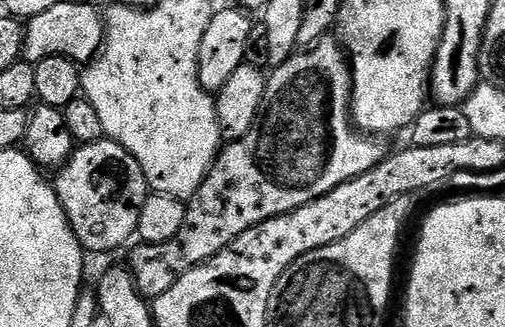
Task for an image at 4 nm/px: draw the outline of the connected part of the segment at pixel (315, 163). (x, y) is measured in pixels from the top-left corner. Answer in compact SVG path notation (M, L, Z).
M337 38L321 39L315 47L299 50L288 61L284 61L284 65L273 68L266 80L264 101L252 129L248 129L244 137L229 140L219 150L206 180L186 203L184 229L180 229L172 241L142 243L131 253L128 269L134 275L138 292L150 301L160 298L168 293L168 289L172 289L172 285L176 285L176 281L180 281L184 273L199 267L201 263L210 262L212 257L248 233L248 229L324 198L332 193L332 189L368 173L386 159L388 150L382 144L385 142L363 133L352 122L353 101L352 63Z

